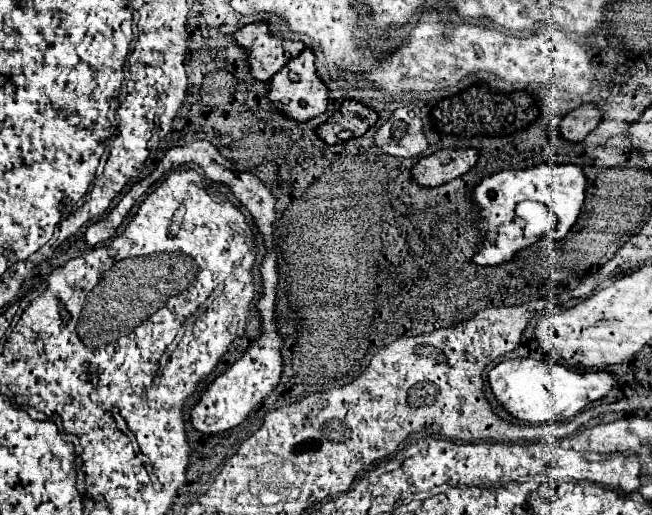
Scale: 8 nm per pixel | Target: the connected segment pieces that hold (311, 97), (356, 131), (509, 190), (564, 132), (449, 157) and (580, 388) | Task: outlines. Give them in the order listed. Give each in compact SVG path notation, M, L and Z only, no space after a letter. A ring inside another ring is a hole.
M304 48L302 54L294 60L290 60L290 64L286 64L286 68L282 68L270 82L270 88L268 88L268 98L276 104L278 110L282 110L284 114L288 114L290 118L294 120L310 120L318 114L322 114L328 106L328 96L330 96L330 88L322 82L322 78L318 76L316 72L316 56L312 52L312 48ZM290 74L296 74L298 80L292 80Z
M344 100L340 108L318 128L326 144L342 144L366 134L378 120L378 112L358 100Z
M538 164L532 168L524 168L524 170L502 170L502 172L496 172L494 176L484 178L482 184L478 184L474 198L472 198L482 208L480 210L480 216L482 216L480 230L484 232L484 240L480 244L478 254L474 256L474 262L482 264L482 266L504 264L504 262L512 260L520 250L538 242L536 238L524 236L526 222L522 218L518 218L514 212L516 204L522 202L524 198L544 202L556 218L554 234L566 234L570 230L570 226L574 226L578 220L580 208L584 204L586 182L588 180L586 180L584 168L580 168L576 164Z
M582 104L568 112L560 122L560 136L572 142L584 140L602 122L602 112L596 104Z
M448 148L438 150L414 166L414 178L422 186L438 186L468 172L480 156L478 148Z
M514 358L500 362L488 372L488 382L504 408L524 422L562 422L578 414L586 404L604 398L616 384L616 374L608 370L574 370L568 364L546 364L534 358Z

